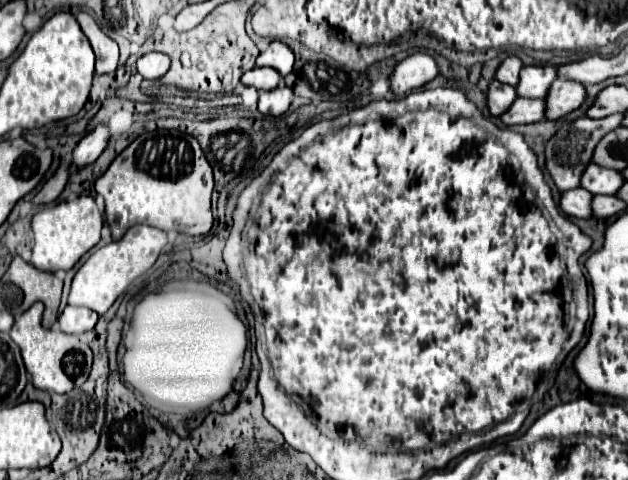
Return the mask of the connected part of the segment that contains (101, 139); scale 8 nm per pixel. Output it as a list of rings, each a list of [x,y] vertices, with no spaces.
[[[98,124],[92,132],[88,132],[72,154],[72,168],[82,168],[94,162],[106,150],[108,138],[110,138],[108,124]]]

